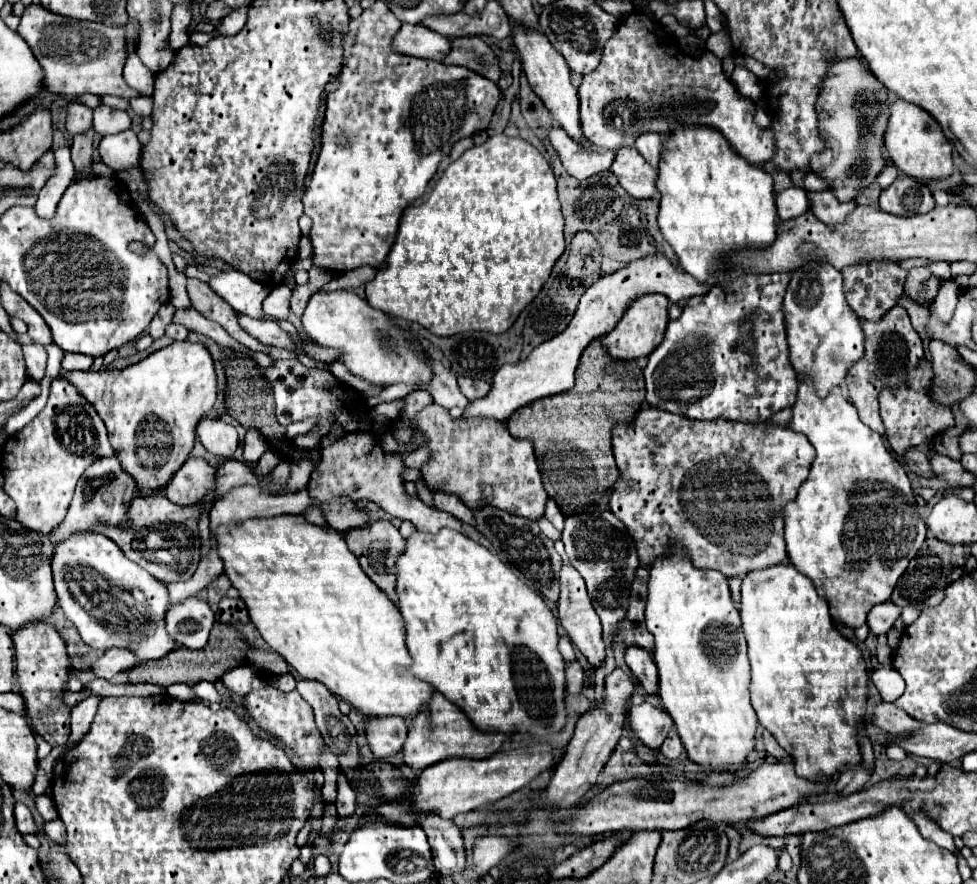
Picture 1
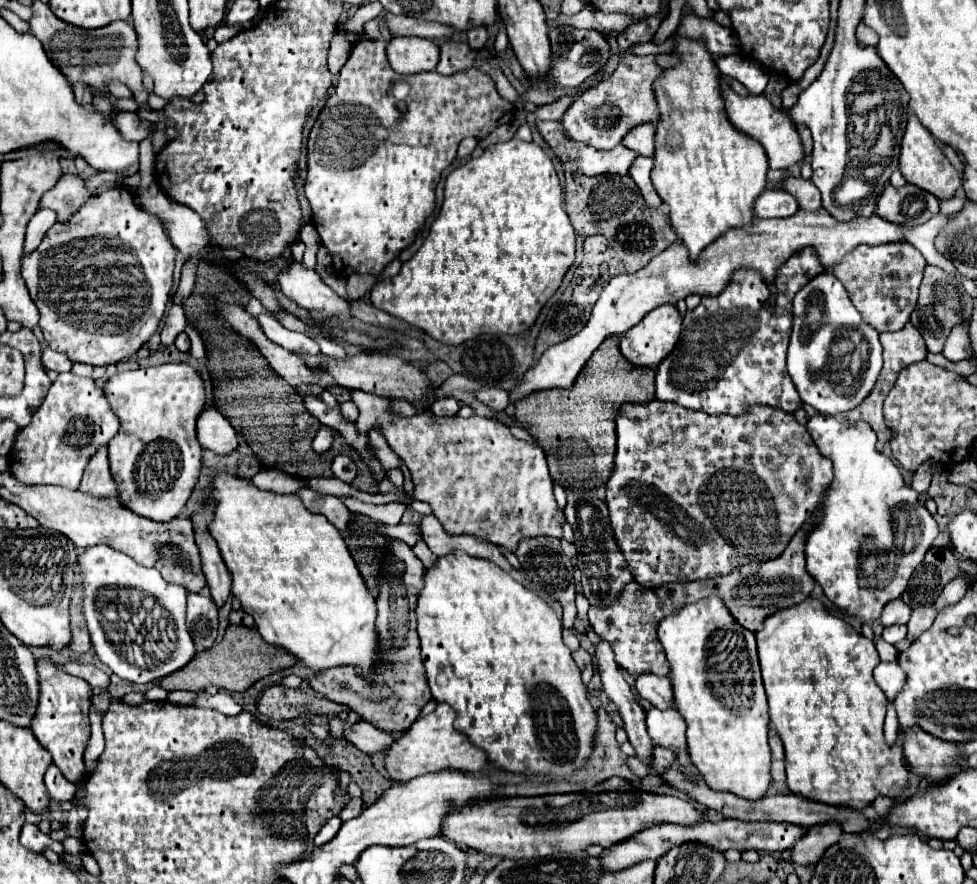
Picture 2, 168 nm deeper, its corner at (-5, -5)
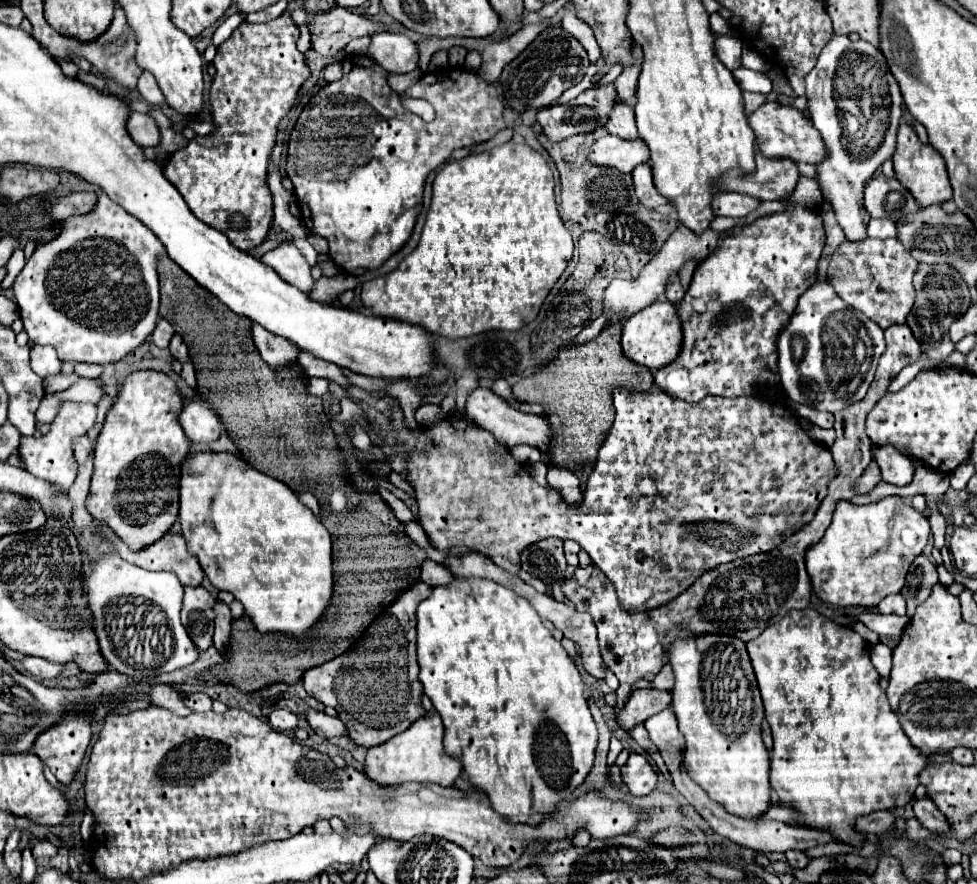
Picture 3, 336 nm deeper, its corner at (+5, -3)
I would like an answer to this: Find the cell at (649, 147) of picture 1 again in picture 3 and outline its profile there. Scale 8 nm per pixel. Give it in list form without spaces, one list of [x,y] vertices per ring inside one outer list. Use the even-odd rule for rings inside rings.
[[[616,103],[612,113],[608,113],[606,129],[612,135],[624,137],[624,139],[636,139],[636,121],[634,121],[634,109],[628,103]],[[610,127],[610,129],[608,129]]]

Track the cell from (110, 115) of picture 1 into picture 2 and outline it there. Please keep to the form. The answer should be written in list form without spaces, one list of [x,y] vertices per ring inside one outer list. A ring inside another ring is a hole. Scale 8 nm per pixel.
[[[122,111],[116,113],[112,123],[116,125],[118,133],[122,135],[122,139],[126,141],[142,141],[148,135],[148,123],[140,121],[136,113],[132,111]]]

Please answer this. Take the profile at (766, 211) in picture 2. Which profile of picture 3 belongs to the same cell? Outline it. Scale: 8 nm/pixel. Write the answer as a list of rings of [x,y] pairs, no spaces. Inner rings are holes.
[[[720,191],[712,199],[712,211],[716,213],[716,217],[720,217],[720,215],[724,215],[724,217],[746,217],[758,205],[760,205],[758,199],[754,199],[750,195],[730,193],[730,191],[728,193]]]

